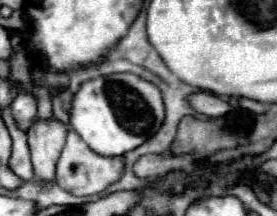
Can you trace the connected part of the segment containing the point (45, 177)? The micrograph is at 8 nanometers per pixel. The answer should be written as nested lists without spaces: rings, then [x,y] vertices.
[[[55,118],[45,122],[39,120],[35,126],[29,128],[29,148],[31,148],[31,162],[33,162],[33,180],[37,184],[47,184],[55,180],[55,164],[59,160],[61,148],[65,146],[67,128],[57,122]]]

